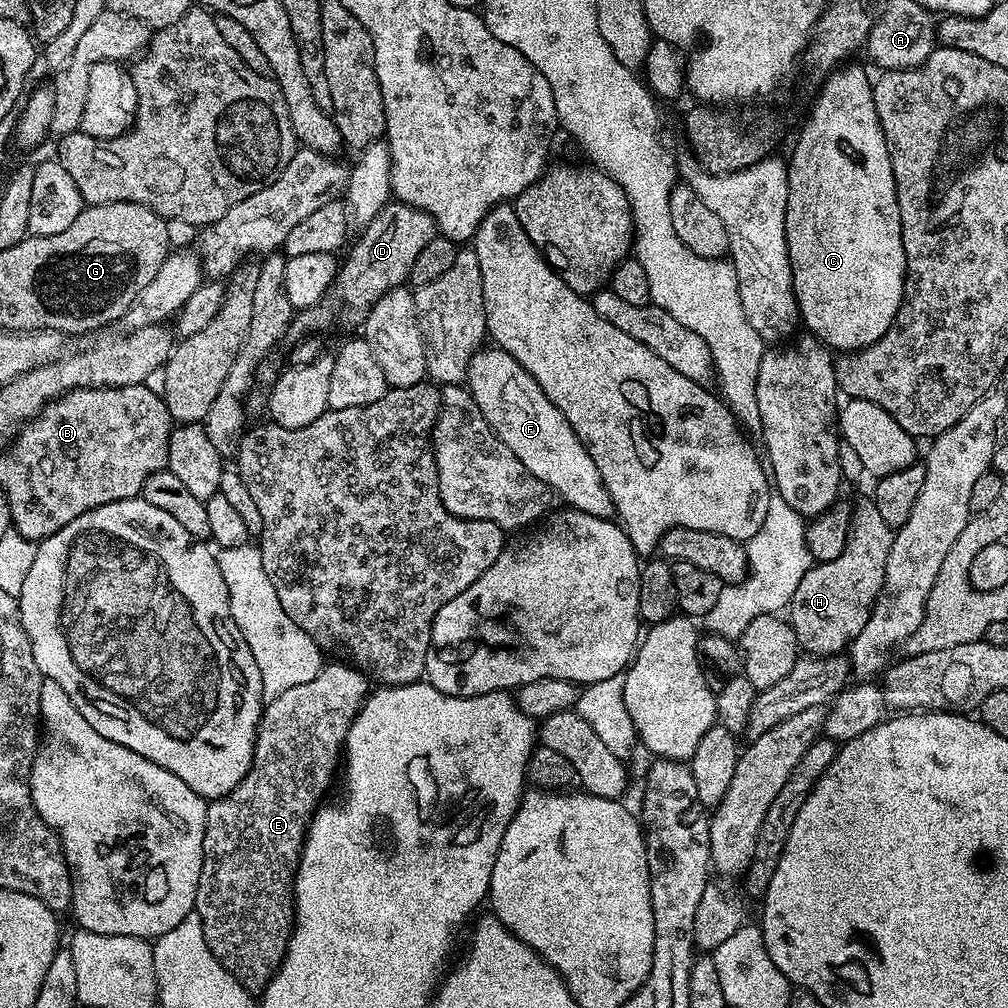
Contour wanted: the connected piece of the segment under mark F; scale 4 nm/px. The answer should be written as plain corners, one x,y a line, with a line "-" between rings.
495,346
475,352
468,363
466,387
486,422
496,431
497,438
514,450
514,458
518,458
534,478
548,485
559,499
561,496
567,507
605,518
613,515
612,499
606,486
600,483
599,476
589,474
577,484
572,481
572,460
587,465
588,454
562,410
546,398
542,386
534,382
532,375
509,352

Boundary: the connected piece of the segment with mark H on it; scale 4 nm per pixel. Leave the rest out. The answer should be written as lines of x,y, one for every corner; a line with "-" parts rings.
871,499
862,501
860,505
857,503
853,507
852,525
848,531
844,552
830,562
813,563
812,569
802,578
802,582
798,582
798,590
794,590
794,598
790,605
790,623
796,635
797,645
805,653
815,657
843,653
851,645
853,638
860,633
862,626
866,626
872,607
876,604
878,594
884,585
886,558
890,558
893,535
894,529
882,519
882,514
878,514
878,506

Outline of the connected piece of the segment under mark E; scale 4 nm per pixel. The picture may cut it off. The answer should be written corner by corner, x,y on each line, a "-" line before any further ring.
325,663
320,672
314,674
314,678
310,678
310,682
302,682
302,686
294,686
291,690
278,694
278,698
267,701
264,711
260,714
260,725
256,731
256,745
248,776
242,778
242,782
238,782
238,786
234,786
234,790
230,790
230,794
220,796
217,800
211,801
208,806
206,830
204,831
204,861
202,862
202,874
198,878
194,913
201,919
206,945
213,951
218,962
226,970
232,972
240,980
242,987
252,994
263,993
268,980
279,968
280,959
283,958
284,952
288,948
294,919
292,885
296,878
296,865
300,862
300,852
304,849
304,835
308,832
308,823
312,821
312,816
316,813
317,808
321,807
322,801
325,799
323,796
327,794
332,779
335,776
337,779
338,769
341,767
344,755
344,740
348,737
348,728
354,722
354,718
360,712
360,707
364,705
370,692
369,681
366,679
365,673
359,667
356,668
350,668
346,664

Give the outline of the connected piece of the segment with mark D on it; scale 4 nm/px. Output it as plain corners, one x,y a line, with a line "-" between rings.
399,202
385,204
361,232
364,233
357,238
352,253
339,265
334,288
337,298
344,303
345,314
356,321
371,310
384,292
401,287
411,277
418,254
438,234
430,214

